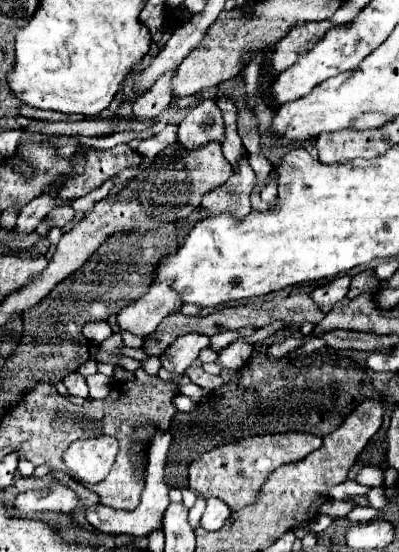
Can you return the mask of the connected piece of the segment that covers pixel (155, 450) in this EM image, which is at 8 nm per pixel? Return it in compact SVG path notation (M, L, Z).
M156 430L152 434L150 440L150 448L148 448L148 470L146 470L146 486L144 486L144 496L140 500L140 506L132 512L126 510L112 510L106 508L102 504L94 504L86 510L86 520L100 532L110 534L110 536L118 536L118 534L130 534L130 536L148 536L154 530L162 528L162 516L170 504L168 498L168 486L164 482L164 464L166 464L166 454L168 454L168 446L172 442L170 432L166 430Z

